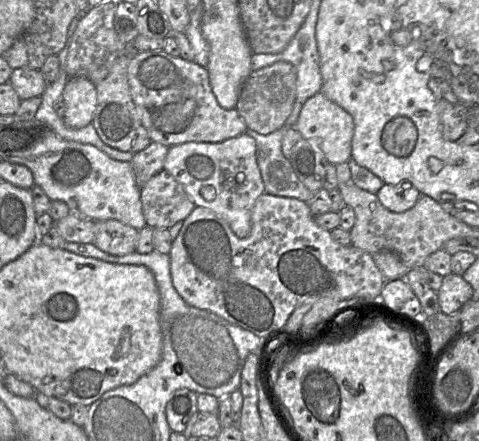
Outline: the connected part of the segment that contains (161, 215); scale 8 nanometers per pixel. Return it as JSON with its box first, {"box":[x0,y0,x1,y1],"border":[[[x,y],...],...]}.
{"box":[141,169,196,229],"border":[[[164,169],[141,188],[141,203],[146,225],[165,229],[183,222],[196,207],[182,185]]]}

